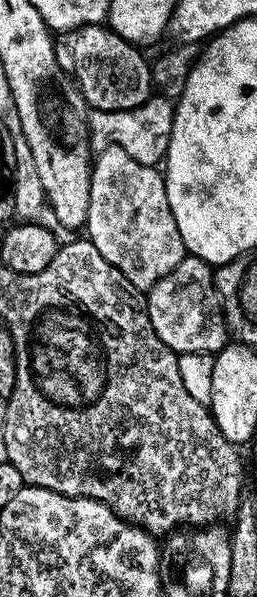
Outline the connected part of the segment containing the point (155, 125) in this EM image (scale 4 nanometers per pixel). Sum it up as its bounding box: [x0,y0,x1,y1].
[88,95,175,168]

